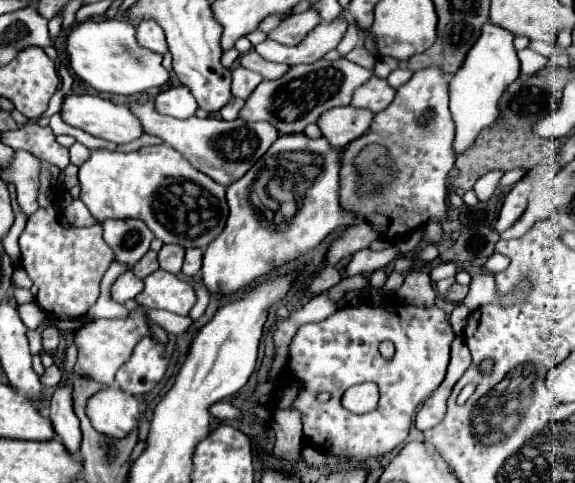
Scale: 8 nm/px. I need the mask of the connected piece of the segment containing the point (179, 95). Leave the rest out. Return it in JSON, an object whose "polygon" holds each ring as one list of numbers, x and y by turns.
{"polygon":[[172,87,156,97,156,111,176,119,188,119,196,113,196,109,198,103,188,87]]}

